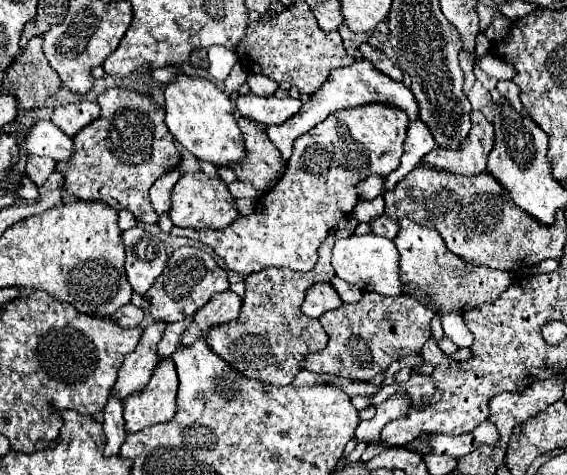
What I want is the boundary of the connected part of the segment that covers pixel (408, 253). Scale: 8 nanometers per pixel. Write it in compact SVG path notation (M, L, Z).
M400 219L400 231L394 245L400 253L400 283L402 293L416 297L420 303L428 305L436 315L448 311L466 313L478 305L494 303L512 283L512 273L498 271L490 267L470 267L462 257L446 249L442 237L432 227L422 227L410 219Z

